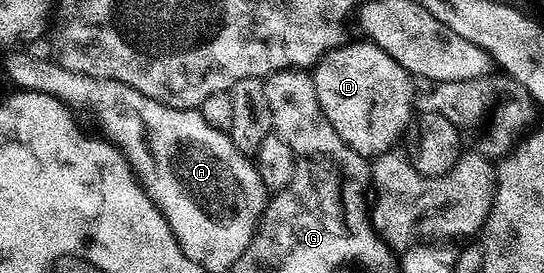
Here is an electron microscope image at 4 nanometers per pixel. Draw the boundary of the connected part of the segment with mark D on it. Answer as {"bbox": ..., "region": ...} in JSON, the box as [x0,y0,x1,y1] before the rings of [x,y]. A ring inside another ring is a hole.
{"bbox":[313,41,416,160],"region":[[[348,41],[335,50],[329,51],[314,67],[313,77],[317,88],[317,100],[321,104],[321,112],[327,117],[329,124],[333,124],[333,128],[337,128],[337,136],[341,136],[341,140],[345,140],[345,144],[349,144],[349,148],[353,148],[358,154],[371,160],[392,149],[398,143],[395,141],[406,130],[408,133],[413,122],[411,109],[415,106],[414,84],[416,85],[416,83],[413,81],[412,74],[405,68],[401,68],[401,64],[397,64],[397,60],[393,60],[393,56],[389,56],[371,42],[358,41]]]}

